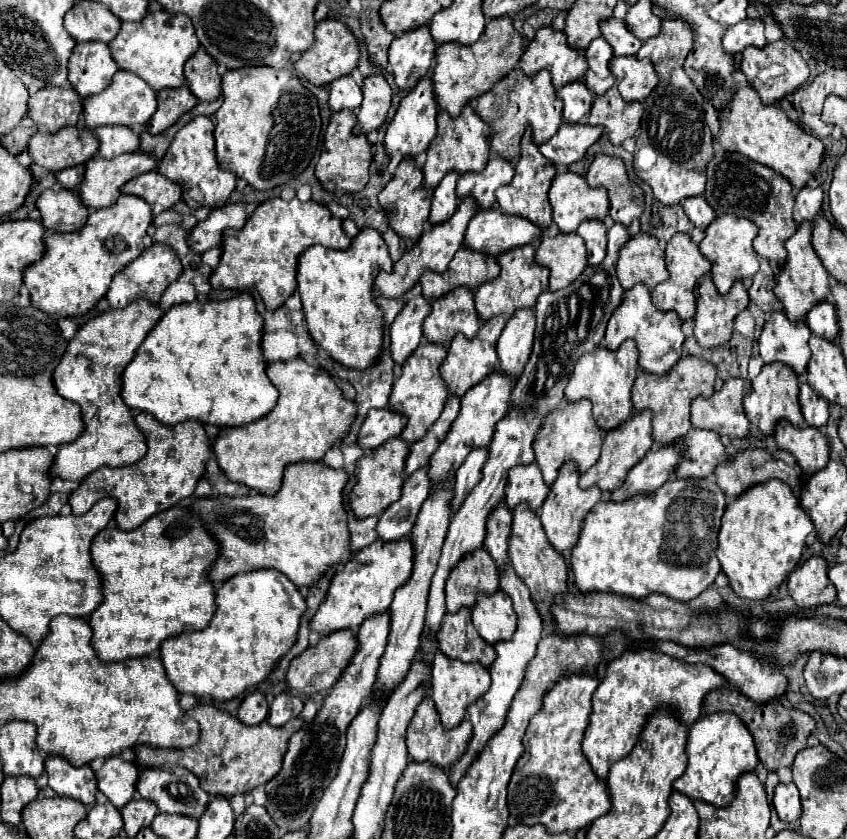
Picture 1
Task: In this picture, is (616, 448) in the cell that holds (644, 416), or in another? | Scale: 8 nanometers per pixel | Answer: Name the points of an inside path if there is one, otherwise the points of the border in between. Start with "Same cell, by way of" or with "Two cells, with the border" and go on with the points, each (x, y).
Same cell, by way of (639, 439)

